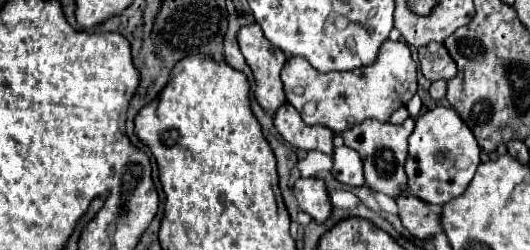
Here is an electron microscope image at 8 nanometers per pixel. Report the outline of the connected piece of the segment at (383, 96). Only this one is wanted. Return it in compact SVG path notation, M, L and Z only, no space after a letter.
M388 41L382 45L378 59L370 67L356 71L318 73L306 59L290 57L282 69L282 83L288 103L292 103L308 125L324 125L334 133L342 133L364 119L390 121L390 115L404 107L418 89L418 65L404 41Z

